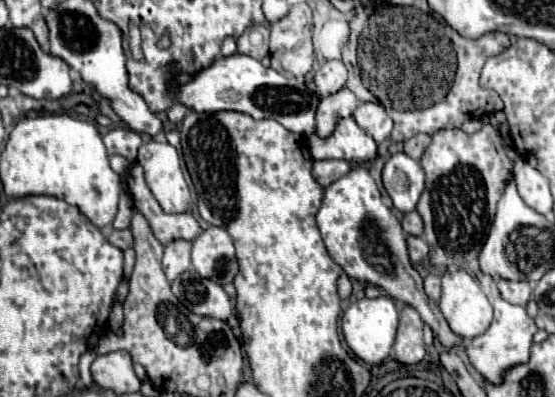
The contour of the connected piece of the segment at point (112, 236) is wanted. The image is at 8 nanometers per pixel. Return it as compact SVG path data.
M109 230L105 232L107 234L107 240L121 248L121 250L127 250L127 248L133 248L133 236L131 236L131 230Z

